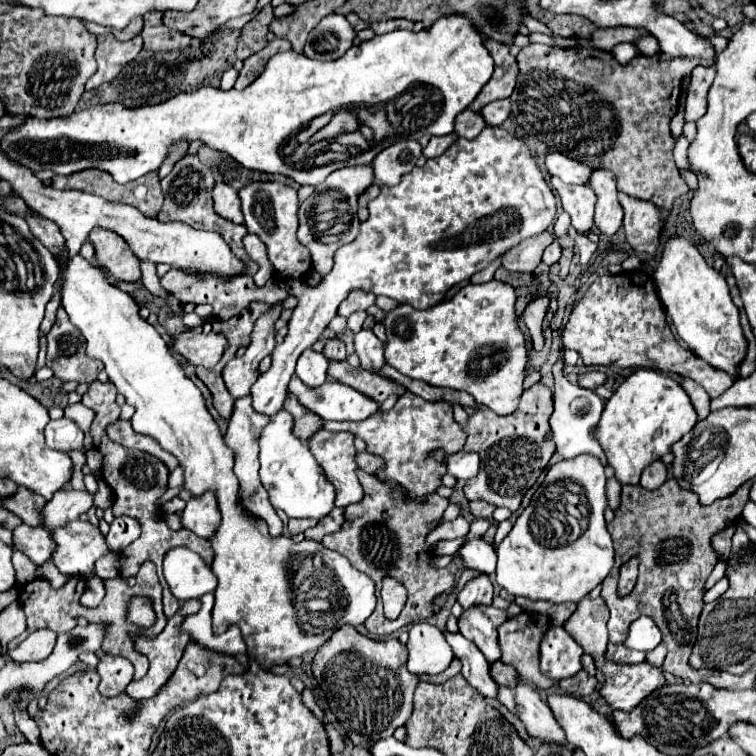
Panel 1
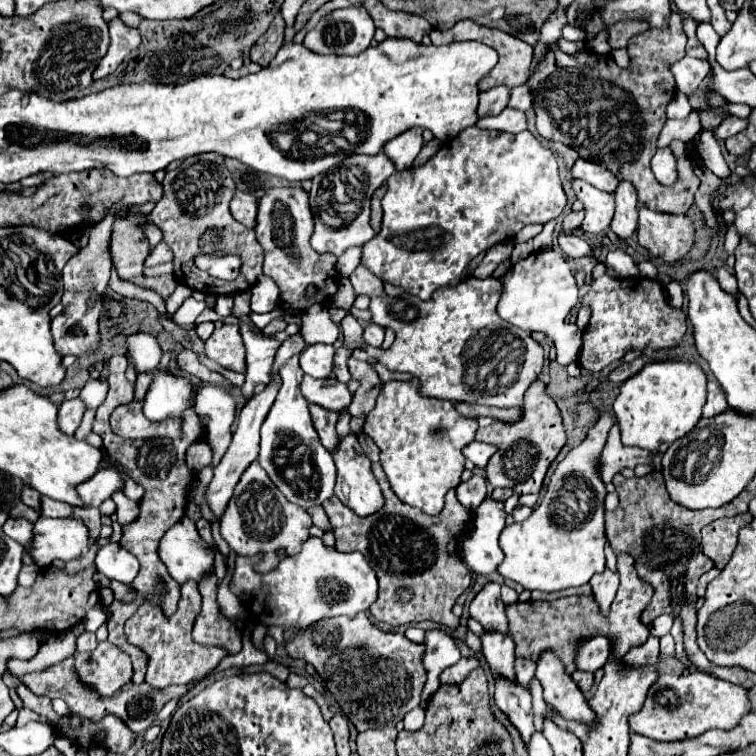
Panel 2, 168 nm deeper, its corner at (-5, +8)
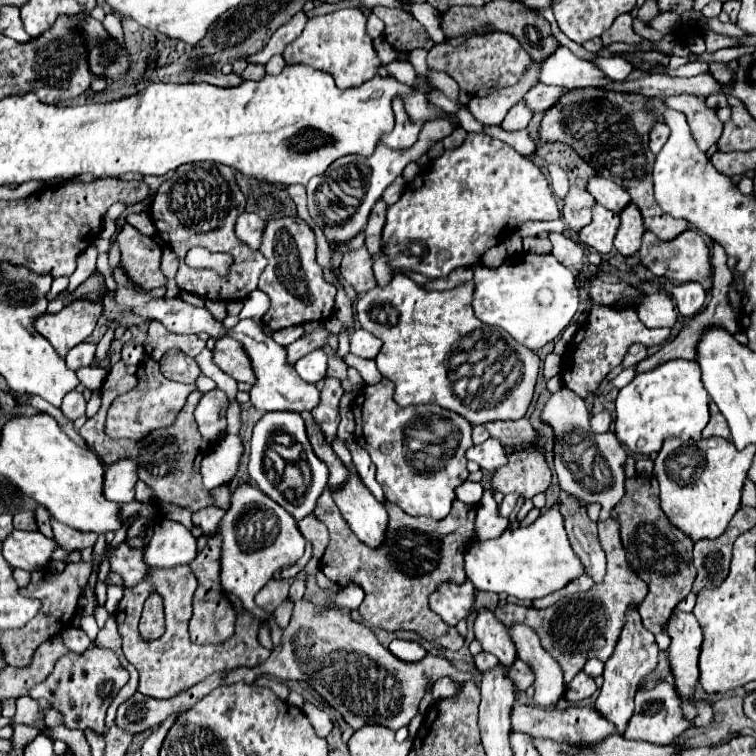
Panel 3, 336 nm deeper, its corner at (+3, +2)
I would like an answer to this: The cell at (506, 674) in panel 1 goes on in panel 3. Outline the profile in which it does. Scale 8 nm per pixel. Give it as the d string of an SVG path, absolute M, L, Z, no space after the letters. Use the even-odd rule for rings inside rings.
M516 659L516 661L514 661L514 665L508 669L508 675L510 675L510 679L518 685L520 691L526 691L526 689L534 683L532 669L530 669L522 659Z

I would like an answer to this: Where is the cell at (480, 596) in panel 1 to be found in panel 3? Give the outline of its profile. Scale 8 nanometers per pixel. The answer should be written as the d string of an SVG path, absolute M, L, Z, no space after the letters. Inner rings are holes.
M480 611L474 623L476 639L482 643L484 651L496 655L500 663L510 669L510 665L516 661L516 647L508 637L508 629L494 617L490 611Z

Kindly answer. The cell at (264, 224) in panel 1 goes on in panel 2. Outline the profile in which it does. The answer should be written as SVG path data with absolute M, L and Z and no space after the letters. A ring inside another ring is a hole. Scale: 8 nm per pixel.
M272 187L266 189L258 201L256 217L256 237L264 249L264 273L276 281L280 287L280 299L284 309L304 311L314 301L304 301L304 291L308 285L316 285L326 297L332 297L338 289L336 257L330 253L316 253L310 247L312 235L312 213L308 207L308 193L302 187Z

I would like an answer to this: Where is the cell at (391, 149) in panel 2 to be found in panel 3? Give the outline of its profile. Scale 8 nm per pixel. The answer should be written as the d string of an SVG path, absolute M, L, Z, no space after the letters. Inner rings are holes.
M394 99L392 109L394 109L394 115L396 115L396 125L394 125L394 129L390 133L386 133L382 137L382 143L392 147L392 149L408 149L408 147L412 147L416 143L424 121L420 121L420 123L410 121L410 117L408 117L408 113L404 109L404 103L400 99Z

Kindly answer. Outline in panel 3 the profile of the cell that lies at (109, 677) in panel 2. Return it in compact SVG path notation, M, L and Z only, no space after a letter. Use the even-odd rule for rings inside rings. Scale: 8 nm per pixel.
M94 645L80 655L66 651L66 655L56 661L52 673L42 683L36 683L28 695L32 699L46 699L50 707L58 709L62 713L62 723L68 729L92 729L98 735L106 735L106 711L118 691L128 683L128 677L130 673L120 665L114 651Z

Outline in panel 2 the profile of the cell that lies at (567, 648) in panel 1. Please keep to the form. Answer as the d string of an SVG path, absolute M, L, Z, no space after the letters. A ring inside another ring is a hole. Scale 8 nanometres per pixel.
M592 637L592 639L586 639L582 645L578 643L576 655L574 655L576 669L594 673L596 669L600 669L606 663L608 649L610 649L610 645L608 645L606 637Z

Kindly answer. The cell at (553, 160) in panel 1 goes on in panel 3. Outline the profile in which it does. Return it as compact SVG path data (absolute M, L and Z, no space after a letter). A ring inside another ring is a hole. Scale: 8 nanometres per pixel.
M604 177L590 179L588 181L588 191L596 197L596 201L600 205L604 205L606 209L610 209L614 213L620 213L620 209L624 209L624 205L630 205L630 201L632 201L620 185L612 183Z

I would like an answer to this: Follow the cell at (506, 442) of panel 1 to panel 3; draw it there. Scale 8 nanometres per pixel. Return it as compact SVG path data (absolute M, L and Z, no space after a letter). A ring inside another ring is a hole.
M542 447L530 451L516 451L508 455L508 465L498 469L492 479L492 489L506 493L518 493L524 499L532 499L544 493L550 485L550 469L544 459Z

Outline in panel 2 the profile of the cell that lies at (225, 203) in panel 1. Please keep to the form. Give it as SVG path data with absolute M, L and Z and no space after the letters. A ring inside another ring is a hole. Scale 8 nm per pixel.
M236 191L236 195L232 197L232 203L230 203L230 211L232 211L234 219L250 229L256 225L256 207L258 207L256 197L246 191Z

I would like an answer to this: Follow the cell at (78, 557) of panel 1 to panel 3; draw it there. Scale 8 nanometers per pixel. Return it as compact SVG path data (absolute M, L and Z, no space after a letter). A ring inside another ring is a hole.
M14 531L2 543L2 555L10 567L30 573L46 567L54 549L58 549L56 541L44 537L40 531Z

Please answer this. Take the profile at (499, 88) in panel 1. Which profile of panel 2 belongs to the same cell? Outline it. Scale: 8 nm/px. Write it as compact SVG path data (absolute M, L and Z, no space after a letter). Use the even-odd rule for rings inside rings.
M460 21L456 23L452 29L448 31L438 31L434 29L430 33L430 39L434 45L446 45L446 43L452 43L452 41L462 41L462 39L472 39L472 41L480 41L480 43L486 43L490 47L494 47L498 51L498 65L484 77L484 81L480 81L480 91L488 91L492 87L498 87L498 85L504 85L504 87L516 87L516 85L524 85L526 79L530 77L530 65L532 65L532 45L528 43L522 43L520 39L500 31L500 29L490 29L490 27L480 27L478 23L472 23L472 21Z

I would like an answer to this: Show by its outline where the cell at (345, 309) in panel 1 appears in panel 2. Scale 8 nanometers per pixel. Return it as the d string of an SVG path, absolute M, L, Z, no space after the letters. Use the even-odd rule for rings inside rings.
M362 265L356 267L356 271L350 275L350 281L352 281L356 295L366 295L370 299L384 295L384 283Z

